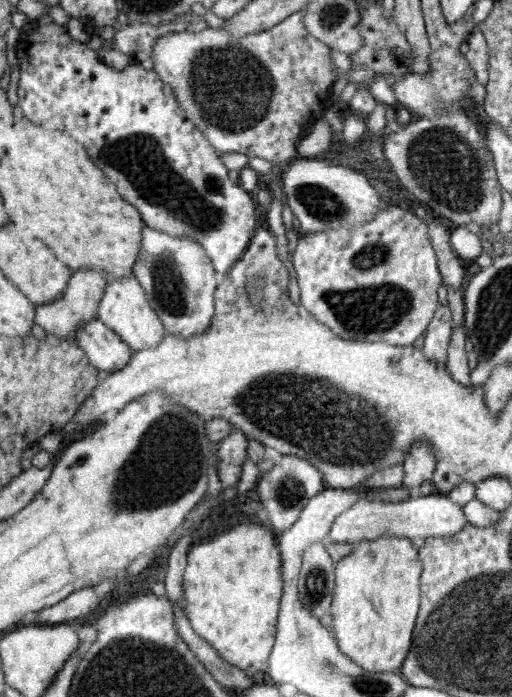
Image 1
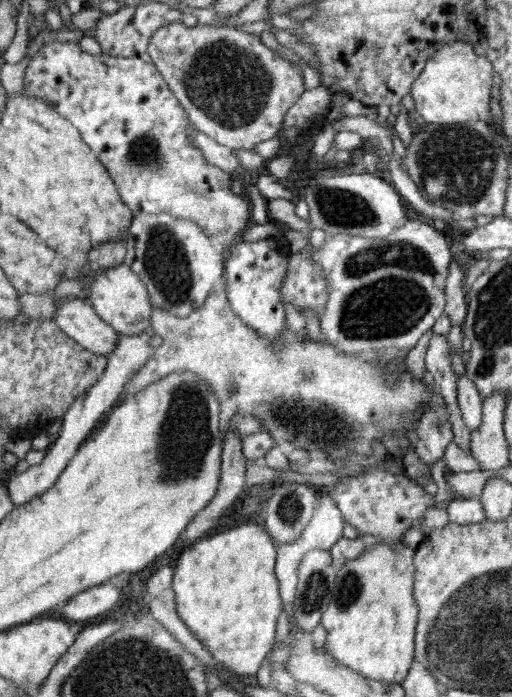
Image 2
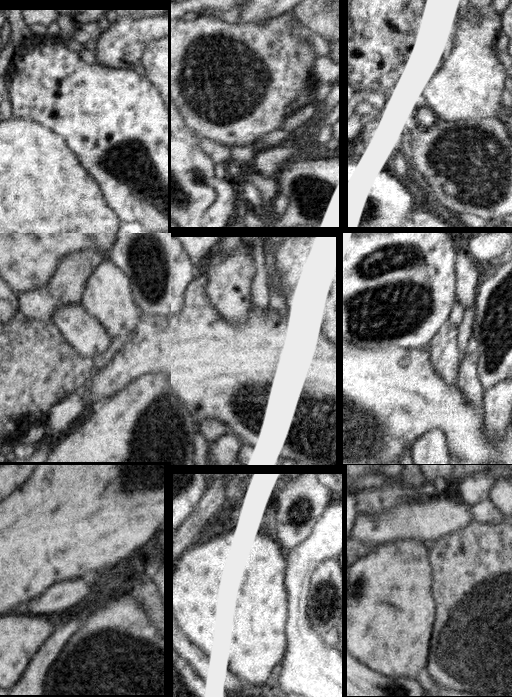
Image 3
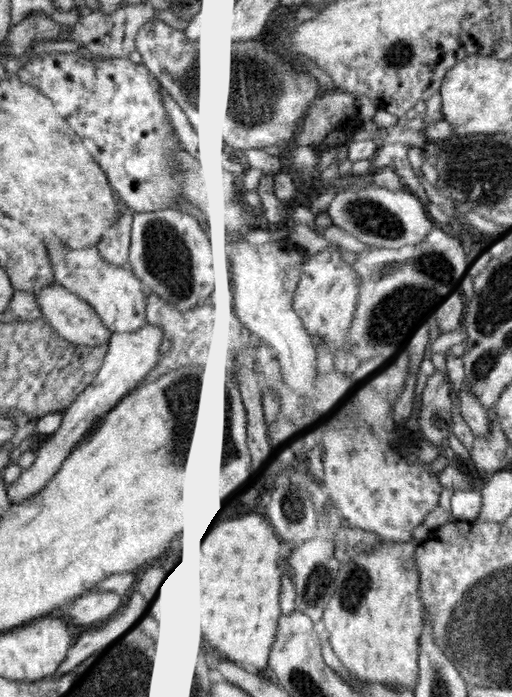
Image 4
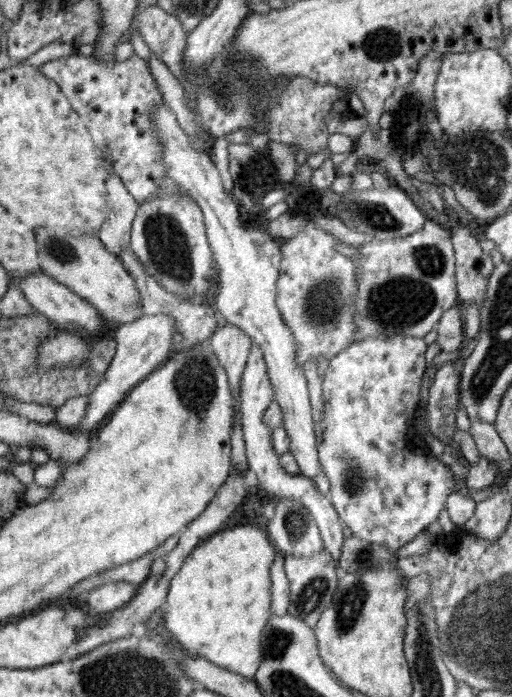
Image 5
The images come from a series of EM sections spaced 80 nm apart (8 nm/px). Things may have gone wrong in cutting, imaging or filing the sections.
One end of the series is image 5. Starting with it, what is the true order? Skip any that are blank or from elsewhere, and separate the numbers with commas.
5, 4, 2, 3, 1

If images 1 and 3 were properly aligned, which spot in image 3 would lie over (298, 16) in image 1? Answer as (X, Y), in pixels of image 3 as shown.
(293, 10)

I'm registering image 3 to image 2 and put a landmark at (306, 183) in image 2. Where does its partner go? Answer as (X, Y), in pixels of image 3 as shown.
(294, 174)

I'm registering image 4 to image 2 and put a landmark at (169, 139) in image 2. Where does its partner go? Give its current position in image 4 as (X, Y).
(164, 142)

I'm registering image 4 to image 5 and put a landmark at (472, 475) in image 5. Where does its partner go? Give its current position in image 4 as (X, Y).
(473, 468)

